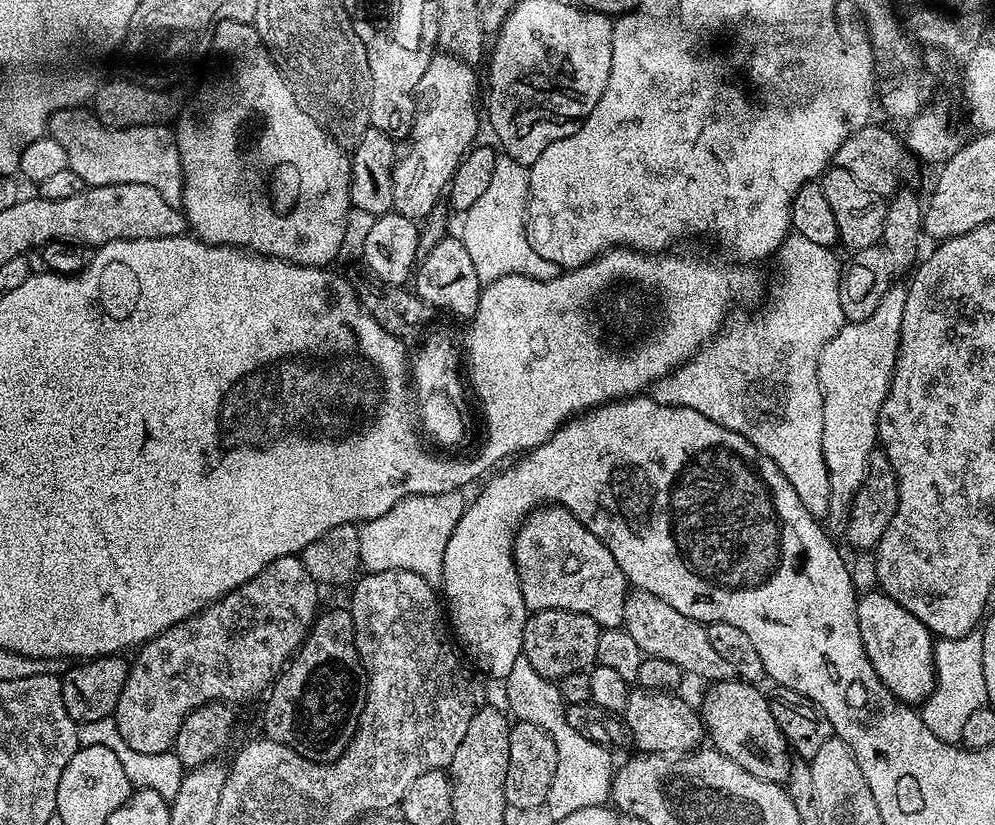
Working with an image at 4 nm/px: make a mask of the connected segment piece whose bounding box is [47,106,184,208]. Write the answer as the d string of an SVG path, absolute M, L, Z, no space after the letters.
M87 107L63 108L48 120L47 131L66 150L68 168L89 188L111 184L150 186L180 208L184 203L184 175L176 133L167 124L107 128Z

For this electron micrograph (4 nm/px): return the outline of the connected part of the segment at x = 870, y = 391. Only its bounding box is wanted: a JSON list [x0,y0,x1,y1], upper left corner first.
[818,286,907,533]

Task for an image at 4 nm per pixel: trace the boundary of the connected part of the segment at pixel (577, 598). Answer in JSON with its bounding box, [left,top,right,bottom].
[512,506,630,629]

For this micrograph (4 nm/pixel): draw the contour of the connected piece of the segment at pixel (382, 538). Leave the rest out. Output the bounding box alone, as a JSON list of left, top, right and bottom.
[358,492,466,586]

